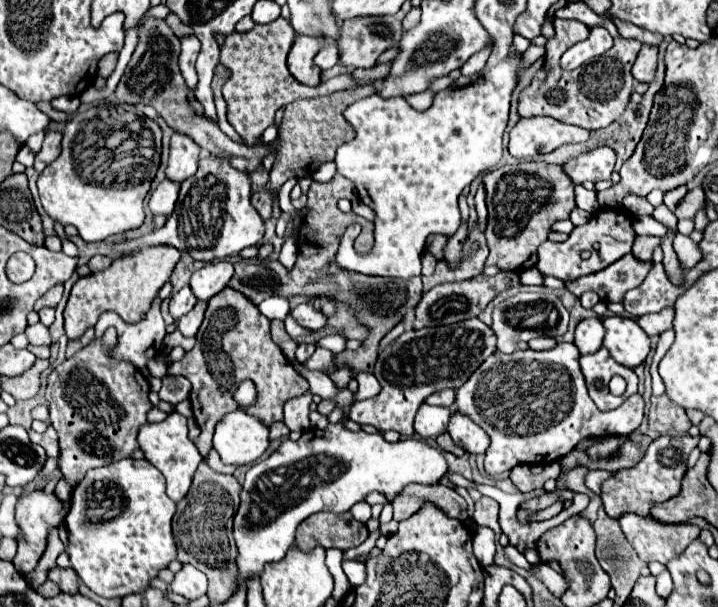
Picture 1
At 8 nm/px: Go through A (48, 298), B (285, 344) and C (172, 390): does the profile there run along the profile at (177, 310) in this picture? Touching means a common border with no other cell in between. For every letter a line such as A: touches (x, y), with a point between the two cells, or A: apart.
A: apart
B: apart
C: apart

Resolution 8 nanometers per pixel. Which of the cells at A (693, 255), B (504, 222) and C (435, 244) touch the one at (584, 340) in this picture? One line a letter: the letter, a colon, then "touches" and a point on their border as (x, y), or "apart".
A: apart
B: apart
C: apart

